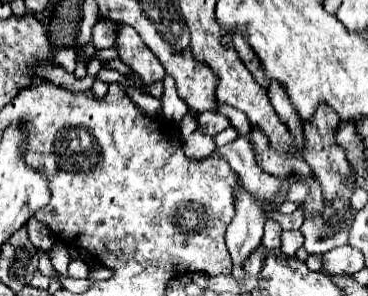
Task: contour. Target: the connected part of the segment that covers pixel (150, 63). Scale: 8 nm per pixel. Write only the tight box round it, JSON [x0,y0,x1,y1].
[115,25,165,85]

